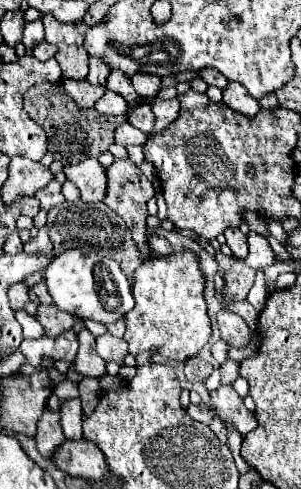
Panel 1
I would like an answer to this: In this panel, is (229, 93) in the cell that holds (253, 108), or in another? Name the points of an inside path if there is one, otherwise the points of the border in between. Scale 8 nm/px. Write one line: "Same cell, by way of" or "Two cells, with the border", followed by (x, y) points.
Same cell, by way of (239, 103)

